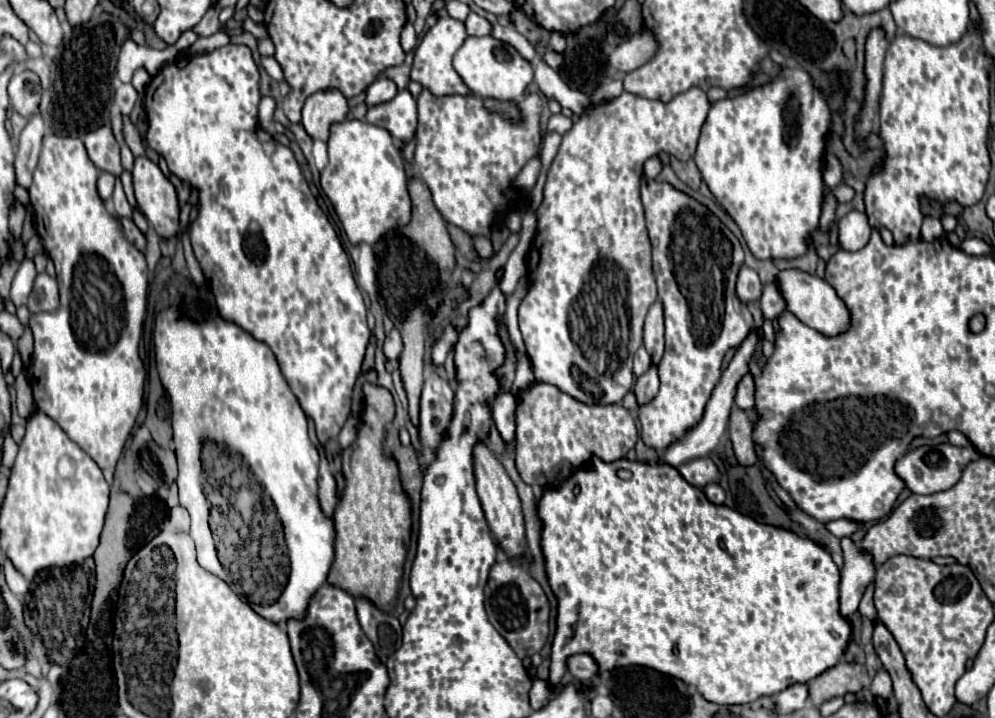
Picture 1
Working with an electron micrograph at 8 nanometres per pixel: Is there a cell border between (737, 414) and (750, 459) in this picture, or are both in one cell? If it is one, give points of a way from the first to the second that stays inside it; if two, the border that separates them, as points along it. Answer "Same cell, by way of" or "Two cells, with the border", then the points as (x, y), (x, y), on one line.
Same cell, by way of (744, 438)

